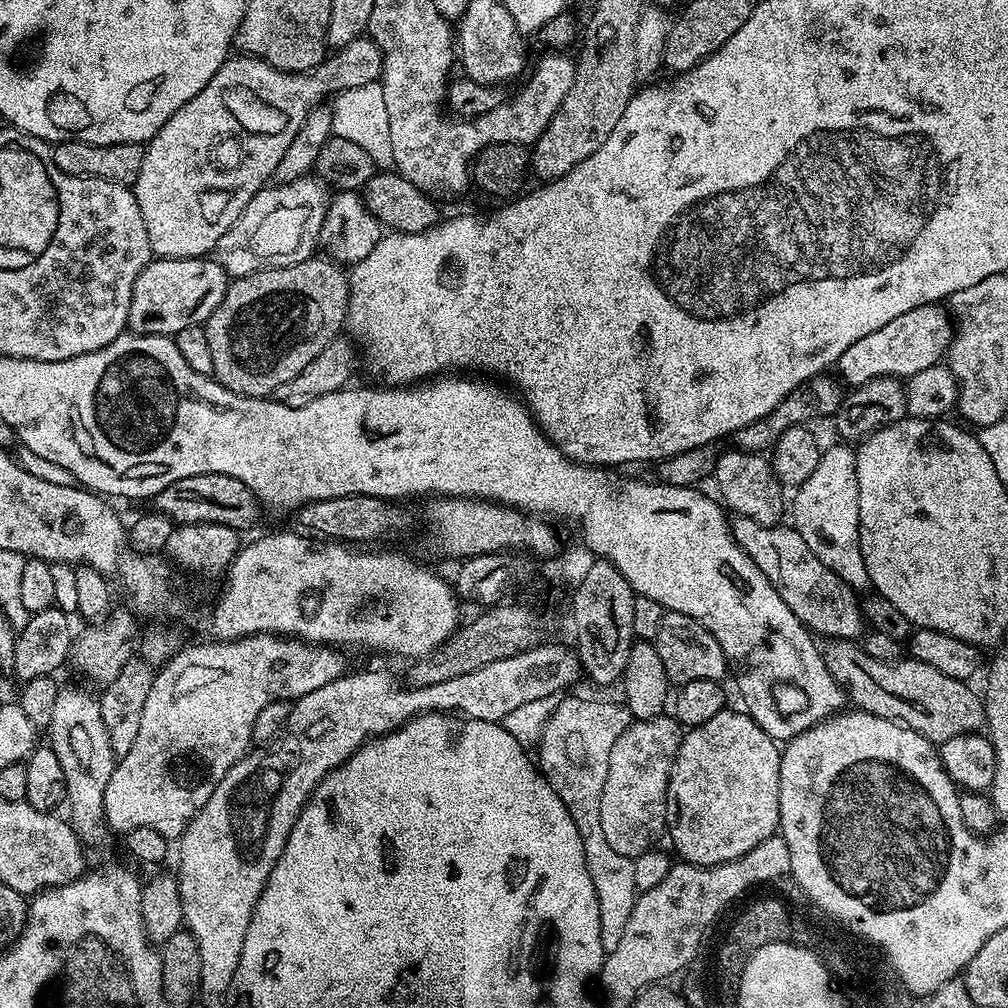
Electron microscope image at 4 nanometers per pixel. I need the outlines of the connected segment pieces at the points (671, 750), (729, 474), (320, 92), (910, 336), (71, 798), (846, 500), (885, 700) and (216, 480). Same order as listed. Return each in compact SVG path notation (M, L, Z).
M668 714L649 720L633 719L628 728L618 734L618 742L614 742L614 750L610 750L600 811L602 834L606 834L610 850L635 858L651 849L659 836L665 835L664 803L670 770L680 749L681 739L680 721Z
M737 446L730 448L729 452L720 452L715 457L714 479L723 507L729 513L754 518L754 522L767 528L779 525L783 521L780 519L786 516L786 496L784 500L785 489L772 468L771 459L759 452L746 452Z
M370 38L355 40L345 48L333 51L317 68L313 68L310 72L283 72L274 66L270 66L265 60L243 54L236 54L225 60L224 65L218 70L218 74L214 74L214 78L210 78L210 82L206 82L206 86L201 92L194 94L194 98L190 98L190 102L186 102L186 106L182 106L169 118L166 126L162 126L162 130L158 130L158 134L154 134L154 138L148 141L144 149L142 170L138 170L134 191L138 202L138 210L142 210L142 222L146 222L146 238L150 238L153 257L165 260L181 260L182 258L194 258L195 256L207 257L211 253L208 251L215 244L217 247L223 241L224 235L236 227L238 221L243 217L244 207L256 197L261 188L265 187L275 177L278 162L282 162L282 154L286 154L290 142L294 142L294 134L298 134L298 126L302 126L302 122L306 122L306 114L310 114L312 108L321 107L325 103L324 96L329 95L328 97L331 97L335 93L345 92L346 89L353 88L355 84L375 84L379 81L383 72L384 55L379 46Z
M943 303L918 306L850 345L838 361L839 379L845 385L855 386L883 376L907 378L918 374L918 370L926 370L926 366L934 366L945 359L953 331L954 321Z
M61 687L54 715L46 729L47 743L58 754L62 774L66 774L66 813L72 828L85 845L100 844L110 829L104 819L104 799L110 774L116 769L118 757L112 752L110 734L102 720L100 701L80 688Z
M835 443L821 451L814 474L795 489L796 497L790 500L790 524L798 534L802 534L806 546L814 550L814 558L818 558L822 566L830 566L830 570L834 570L834 574L838 574L838 578L853 590L867 589L866 562L862 562L860 549L856 454L847 443Z
M844 638L839 642L832 642L829 648L823 649L826 670L838 682L845 697L857 704L861 713L877 716L889 724L901 724L909 732L922 734L924 739L931 740L933 745L939 746L944 741L955 736L976 734L985 727L984 701L981 693L971 687L971 683L950 678L950 674L942 674L942 670L934 670L934 666L926 666L926 662L918 662L911 658L901 658L894 663L878 662L878 658L870 658L866 650L851 639Z
M198 474L194 478L182 478L178 482L170 482L170 486L166 486L166 490L162 490L154 497L154 508L163 516L172 519L173 525L214 522L237 530L254 527L260 520L260 512L262 513L260 501L246 486L246 482L238 482L238 478L230 478L226 474Z

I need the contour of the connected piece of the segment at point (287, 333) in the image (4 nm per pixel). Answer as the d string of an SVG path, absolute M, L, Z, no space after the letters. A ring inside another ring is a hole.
M313 254L310 259L298 262L294 266L267 268L261 272L240 274L237 275L240 276L237 280L235 277L235 279L229 283L226 294L222 298L222 302L218 302L214 314L210 314L210 318L202 326L206 330L206 339L210 345L210 354L214 357L212 376L219 384L226 386L226 390L234 390L234 394L238 394L239 396L271 397L273 393L275 393L276 388L282 386L282 382L290 382L290 378L298 378L298 373L301 372L308 363L314 362L314 358L318 358L318 354L322 354L322 350L326 345L341 335L348 318L349 273L345 271L341 265L337 264L335 260L325 258L323 255L321 256L322 257L320 257L320 254Z

